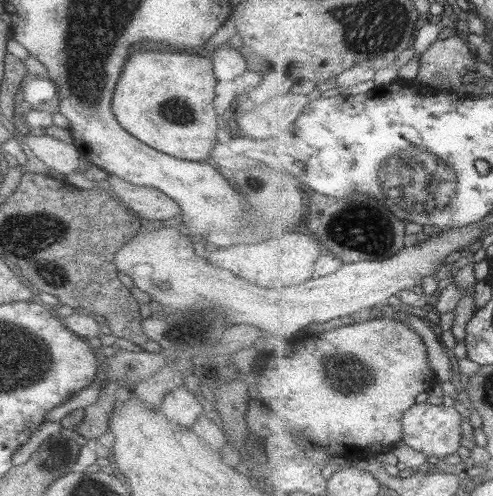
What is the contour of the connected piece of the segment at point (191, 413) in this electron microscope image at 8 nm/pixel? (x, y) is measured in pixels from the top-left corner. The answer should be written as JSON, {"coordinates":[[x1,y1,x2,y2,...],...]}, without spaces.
{"coordinates":[[185,385,168,391,160,409,174,425,188,429,193,427,196,419,204,416,200,398,195,397]]}

